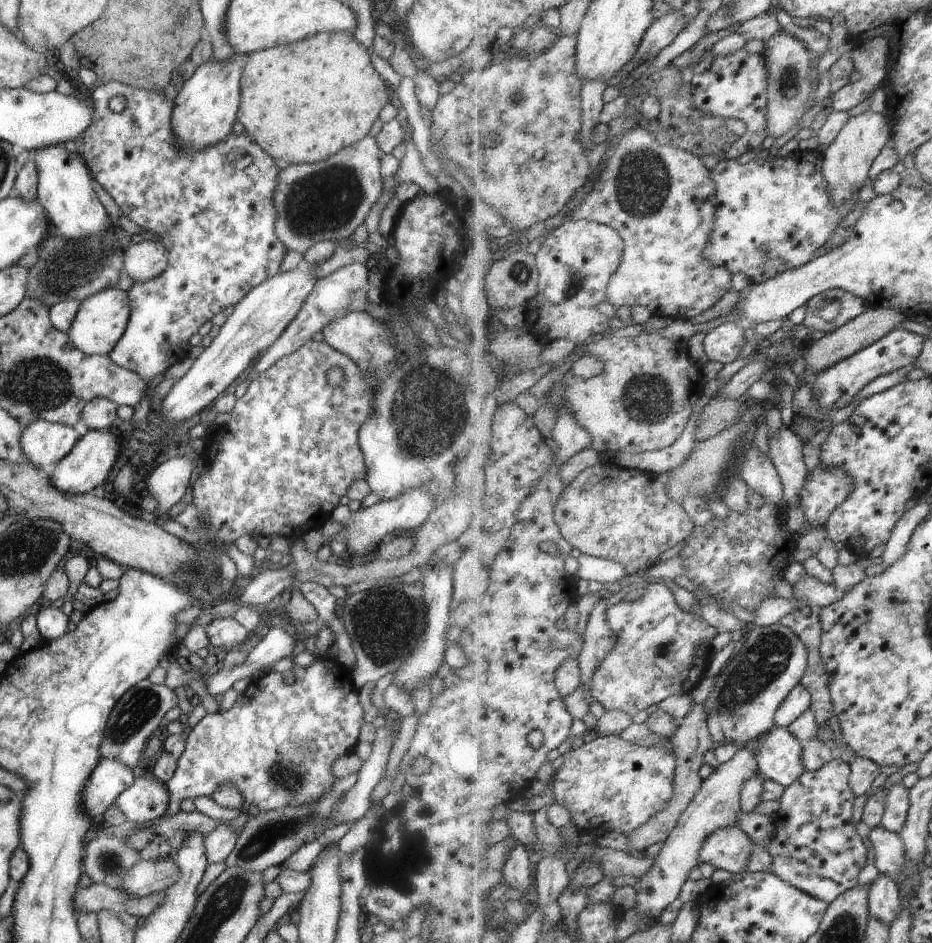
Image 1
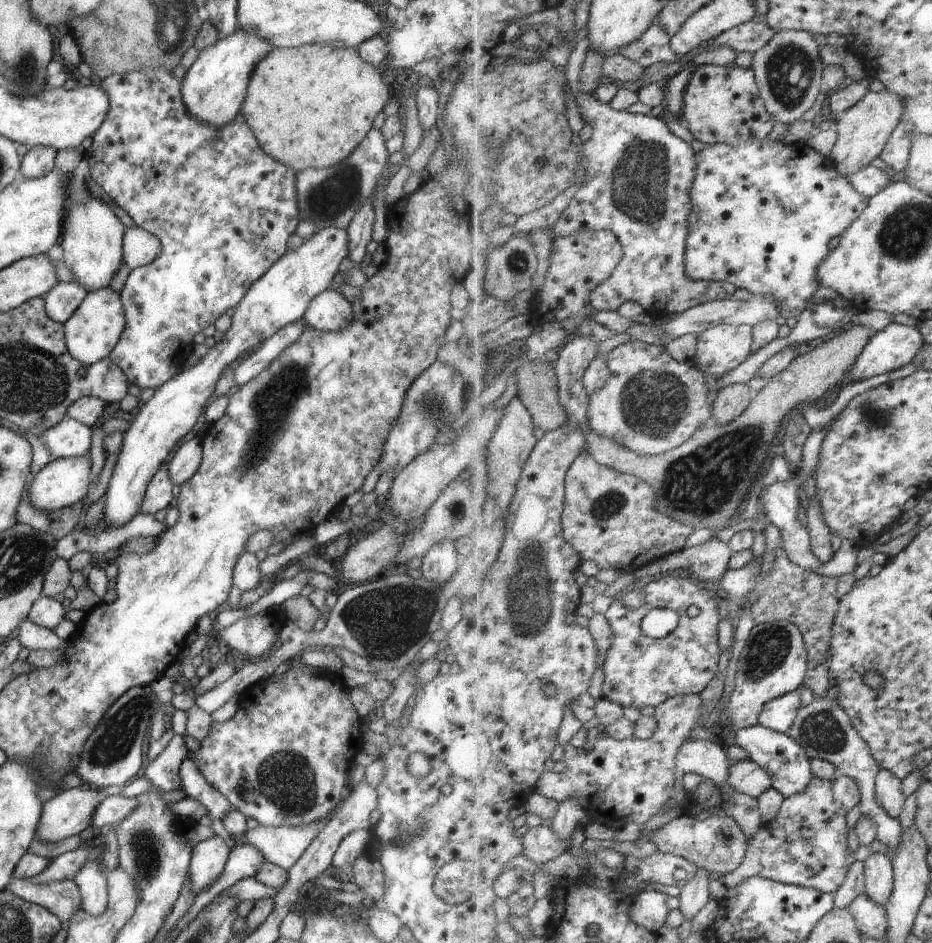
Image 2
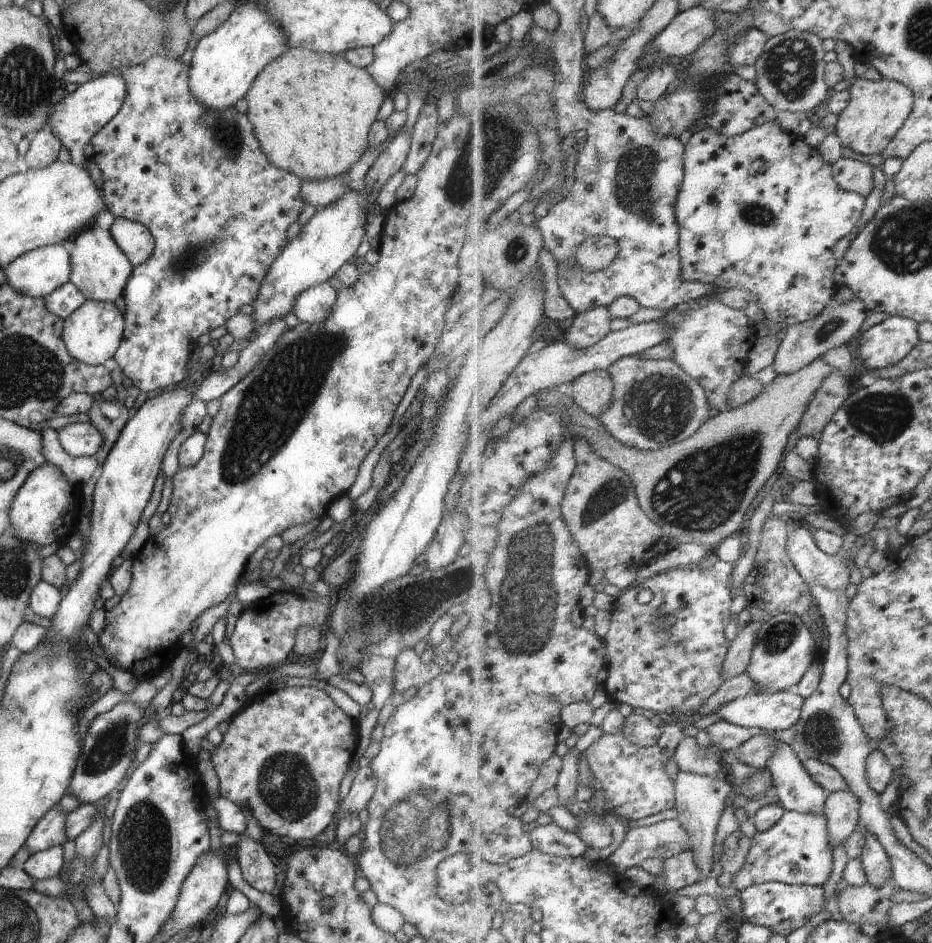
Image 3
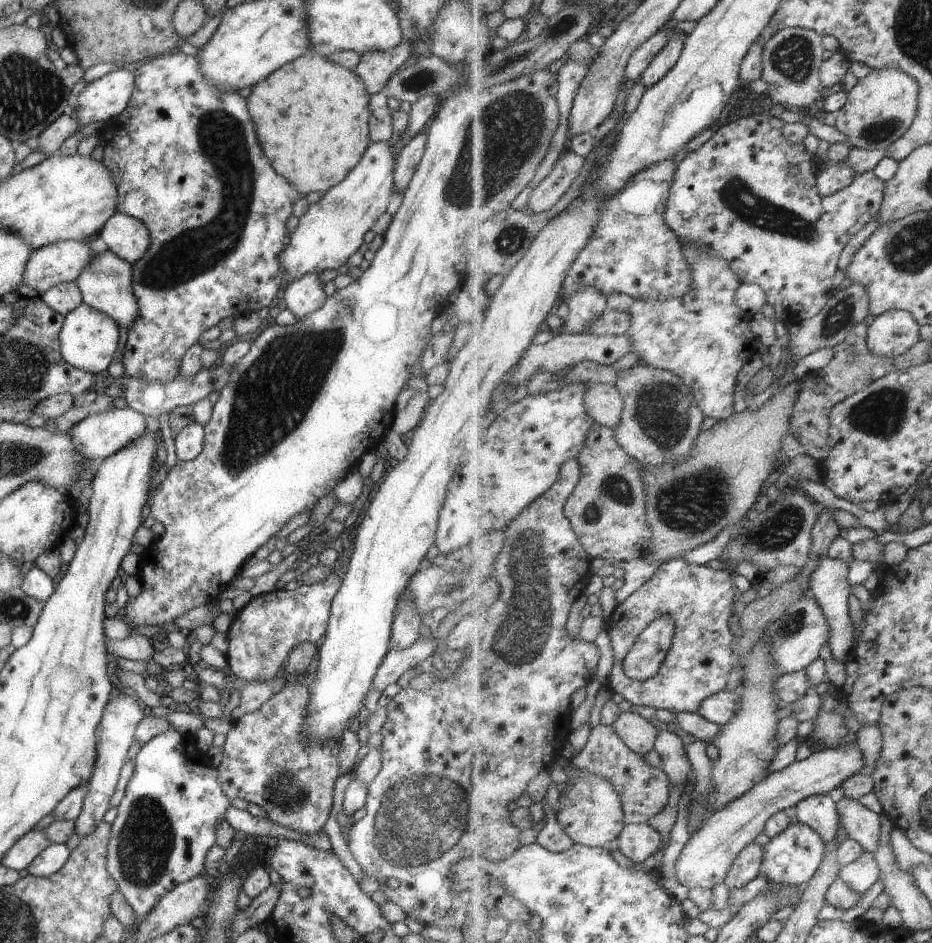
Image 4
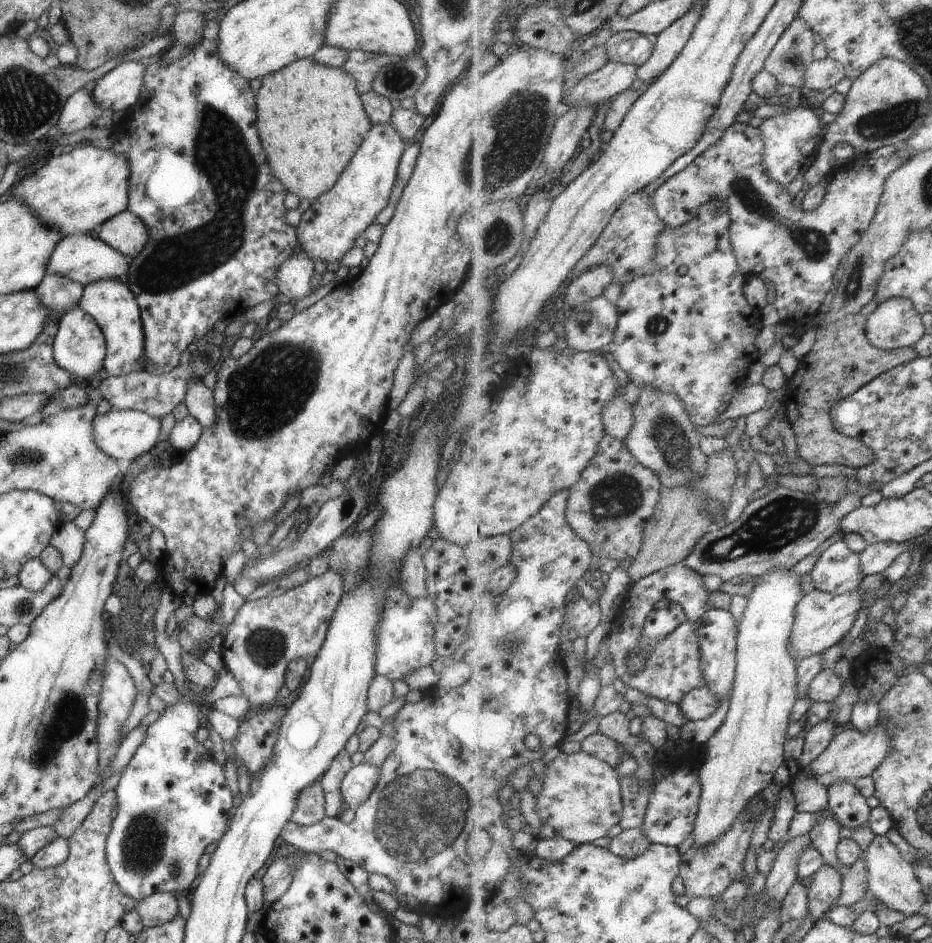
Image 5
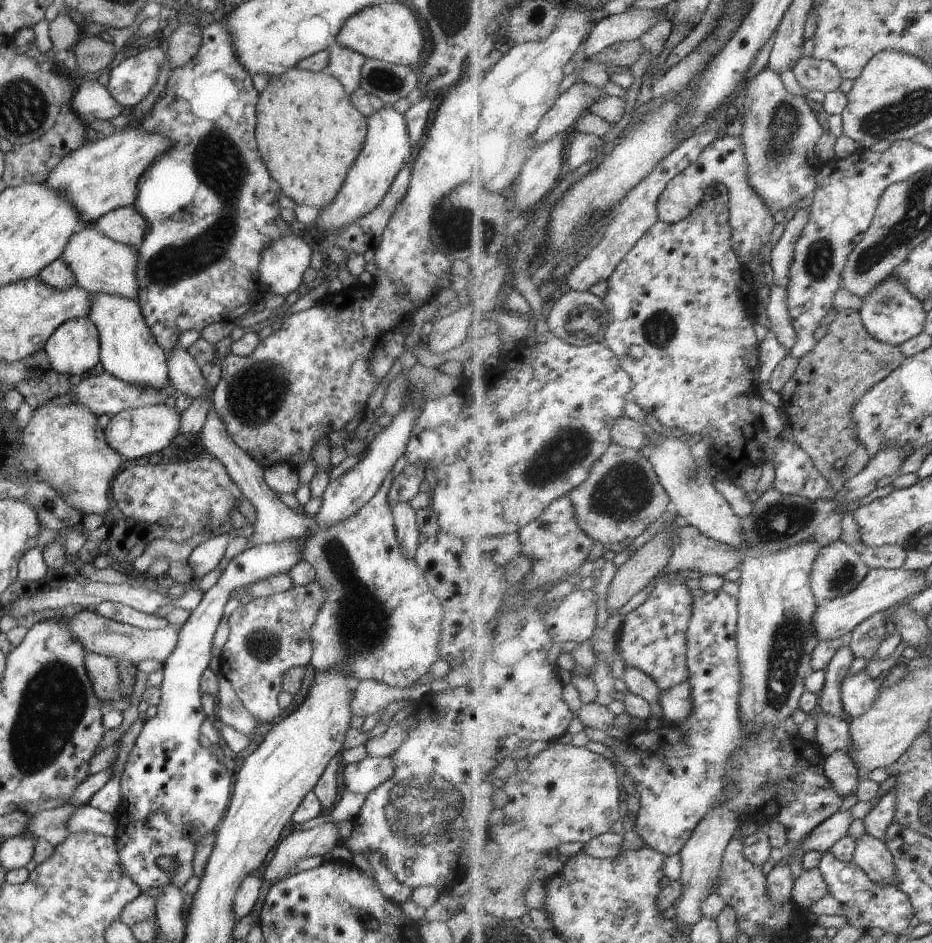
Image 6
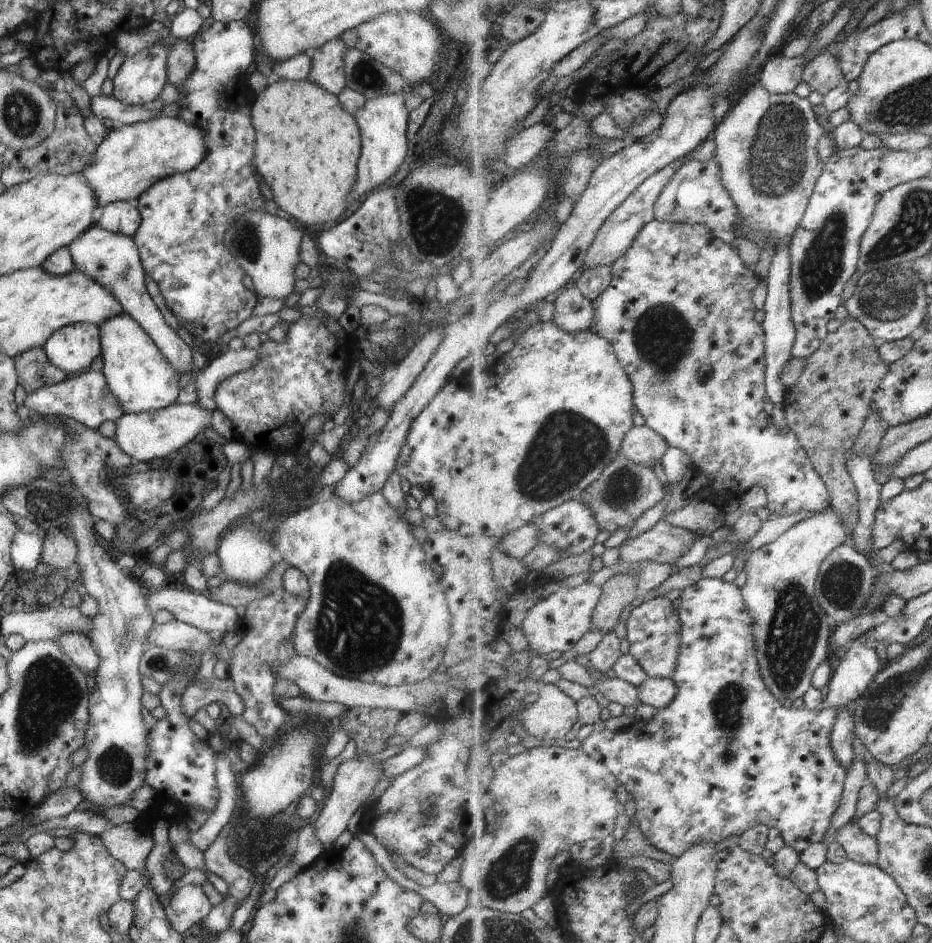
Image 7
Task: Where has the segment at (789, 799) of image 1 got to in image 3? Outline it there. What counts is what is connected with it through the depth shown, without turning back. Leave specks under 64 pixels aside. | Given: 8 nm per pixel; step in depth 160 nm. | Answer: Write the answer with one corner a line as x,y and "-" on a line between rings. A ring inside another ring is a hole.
786,810
783,818
772,829
765,832
757,831
751,839
750,855
731,882
737,893
766,882
799,886
825,886
829,882
833,872
833,852
832,836
825,813

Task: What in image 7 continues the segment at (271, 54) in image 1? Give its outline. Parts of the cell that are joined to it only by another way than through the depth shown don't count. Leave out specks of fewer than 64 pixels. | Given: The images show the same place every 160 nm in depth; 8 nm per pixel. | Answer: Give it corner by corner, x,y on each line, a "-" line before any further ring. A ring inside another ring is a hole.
279,79
277,82
267,85
263,91
261,91
255,98
251,106
250,121
254,128
255,133
255,156
253,156
253,164
257,166
257,172
263,176
263,180
269,184
271,192
273,192
273,202
283,210
287,212
289,216
293,216
295,220
299,220
301,224
325,224
325,222
331,222
335,220
344,212
343,210
348,206
346,202
346,196
348,195
349,188
353,184
353,178
355,178
355,162
357,162
360,155
360,134
358,131
357,123
354,117
348,112
345,112
341,106
339,106
339,99
331,93
328,93
323,87
308,81
307,79
294,81
291,79

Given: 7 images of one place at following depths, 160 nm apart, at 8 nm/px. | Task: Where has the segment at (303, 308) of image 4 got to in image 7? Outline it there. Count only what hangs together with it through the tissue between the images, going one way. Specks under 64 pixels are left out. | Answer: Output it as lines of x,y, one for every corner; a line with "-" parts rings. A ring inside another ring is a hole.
261,210
249,211
232,220
224,232
223,244
251,278
257,298
285,299
292,292
294,268
301,264
301,236
301,230
283,218

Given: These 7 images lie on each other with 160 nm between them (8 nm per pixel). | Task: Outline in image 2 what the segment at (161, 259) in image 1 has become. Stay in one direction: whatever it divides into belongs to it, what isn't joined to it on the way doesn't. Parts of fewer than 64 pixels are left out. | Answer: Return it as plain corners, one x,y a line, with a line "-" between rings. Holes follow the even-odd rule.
139,226
123,228
122,258
131,270
150,264
159,256
161,246
153,234

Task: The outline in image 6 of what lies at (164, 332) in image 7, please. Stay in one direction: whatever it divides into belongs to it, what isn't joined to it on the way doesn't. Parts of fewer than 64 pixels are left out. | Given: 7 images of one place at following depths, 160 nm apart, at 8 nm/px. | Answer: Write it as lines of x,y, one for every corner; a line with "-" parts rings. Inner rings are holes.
86,225
81,232
73,233
63,247
61,258
73,273
76,284
88,293
105,293
119,295
131,300
138,297
138,284
136,282
136,258
133,247
115,242
107,236
94,231
91,225
-
177,344
166,361
168,366
168,382
175,389
193,400
200,397
206,390
206,382
191,355

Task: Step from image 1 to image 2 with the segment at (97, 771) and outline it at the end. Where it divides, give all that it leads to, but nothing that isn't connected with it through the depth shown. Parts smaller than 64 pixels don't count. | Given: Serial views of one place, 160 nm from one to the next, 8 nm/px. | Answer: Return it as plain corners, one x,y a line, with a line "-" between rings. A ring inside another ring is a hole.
81,784
70,790
58,790
42,804
42,812
35,830
34,840
56,843
63,838
82,833
89,828
91,810
106,798
91,784

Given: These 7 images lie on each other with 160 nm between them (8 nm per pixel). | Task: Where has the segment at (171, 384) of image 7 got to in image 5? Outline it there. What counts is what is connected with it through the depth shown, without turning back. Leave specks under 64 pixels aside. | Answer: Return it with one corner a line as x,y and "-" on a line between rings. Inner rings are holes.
104,278
82,287
77,306
96,322
105,339
106,353
102,360
108,375
124,375
141,370
143,354
143,329
140,310
133,293
124,280

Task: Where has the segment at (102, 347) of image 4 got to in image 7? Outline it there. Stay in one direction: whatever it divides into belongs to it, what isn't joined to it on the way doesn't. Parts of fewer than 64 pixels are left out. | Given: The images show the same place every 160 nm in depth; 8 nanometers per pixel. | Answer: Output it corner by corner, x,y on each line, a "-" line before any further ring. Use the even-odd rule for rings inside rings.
71,323
55,330
43,343
48,361
66,374
79,372
100,354
98,328
89,323

